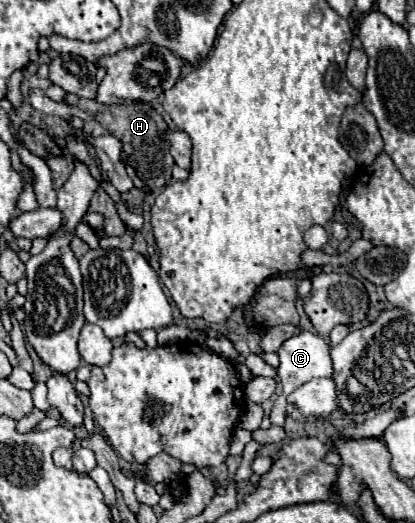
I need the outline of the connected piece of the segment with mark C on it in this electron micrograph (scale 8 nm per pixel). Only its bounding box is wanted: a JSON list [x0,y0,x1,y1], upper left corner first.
[278,330,332,396]

